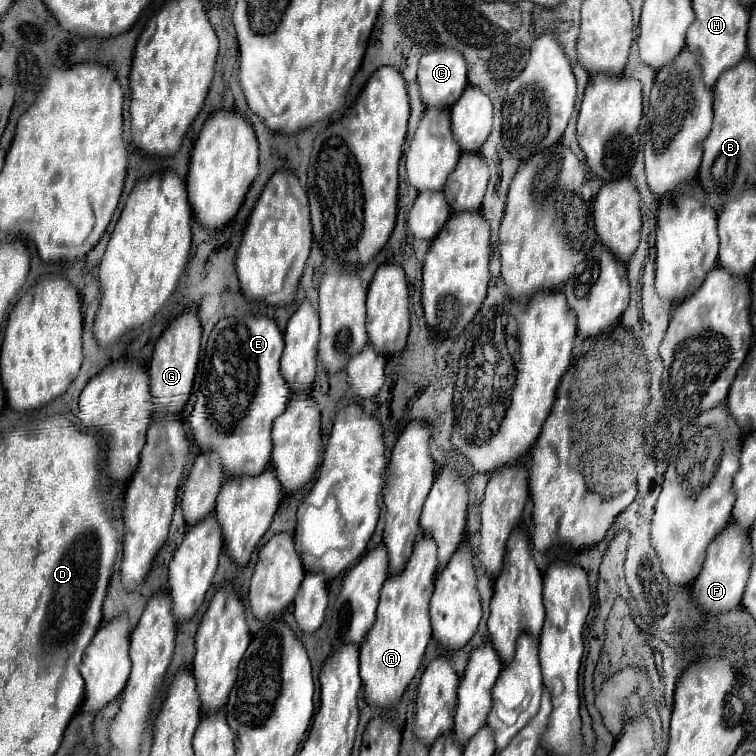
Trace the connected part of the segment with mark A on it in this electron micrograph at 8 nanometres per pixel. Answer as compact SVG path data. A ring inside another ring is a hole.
M422 536L402 574L388 576L382 586L376 624L360 646L360 678L370 706L398 706L406 686L412 682L424 660L426 646L432 638L428 602L434 592L436 566L436 542Z

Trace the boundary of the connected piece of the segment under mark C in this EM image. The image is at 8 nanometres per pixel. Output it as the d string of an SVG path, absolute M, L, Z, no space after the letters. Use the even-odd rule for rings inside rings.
M454 48L424 54L418 66L418 84L426 106L452 108L468 86L462 54Z

